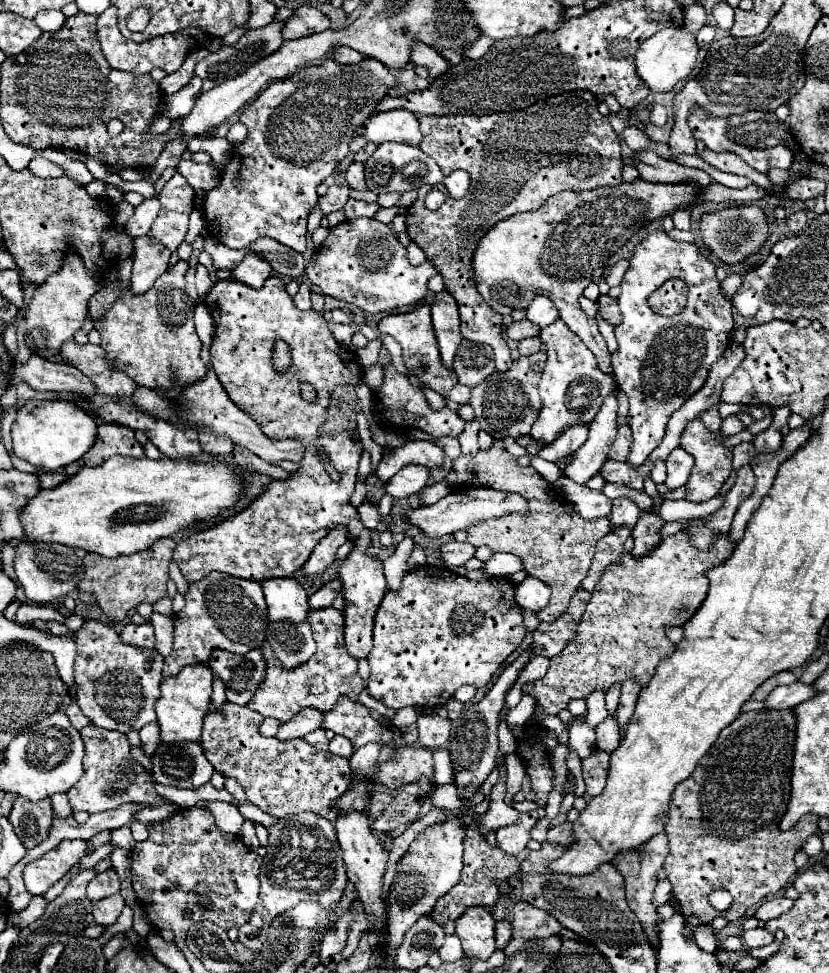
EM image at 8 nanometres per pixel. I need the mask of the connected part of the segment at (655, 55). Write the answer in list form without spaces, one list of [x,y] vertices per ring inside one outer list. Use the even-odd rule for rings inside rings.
[[[685,25],[683,27],[667,27],[641,43],[641,47],[635,55],[637,73],[647,83],[647,87],[651,91],[671,91],[695,67],[697,51],[699,51],[699,47],[697,47],[693,31],[689,31]]]

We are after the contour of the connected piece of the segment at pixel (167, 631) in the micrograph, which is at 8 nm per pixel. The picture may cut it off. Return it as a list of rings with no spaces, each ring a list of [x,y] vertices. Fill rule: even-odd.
[[[153,613],[151,615],[151,623],[155,627],[155,637],[157,637],[157,649],[163,655],[169,655],[171,647],[173,647],[173,617],[171,615],[161,615],[161,613]]]

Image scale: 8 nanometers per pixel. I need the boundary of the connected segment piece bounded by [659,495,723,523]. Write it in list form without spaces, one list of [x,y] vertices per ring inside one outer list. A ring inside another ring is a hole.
[[[721,495],[705,501],[705,503],[693,503],[693,501],[687,501],[687,499],[681,499],[681,501],[671,501],[671,499],[665,499],[661,509],[659,509],[659,517],[665,521],[665,523],[671,523],[671,521],[679,521],[679,519],[687,519],[687,517],[695,517],[695,515],[709,515],[711,511],[719,509],[719,503],[721,503]]]

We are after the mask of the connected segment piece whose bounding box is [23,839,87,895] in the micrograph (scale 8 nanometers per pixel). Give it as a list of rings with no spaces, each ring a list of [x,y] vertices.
[[[65,839],[55,849],[29,863],[23,871],[25,887],[31,895],[43,895],[55,881],[59,881],[87,851],[87,841]]]

